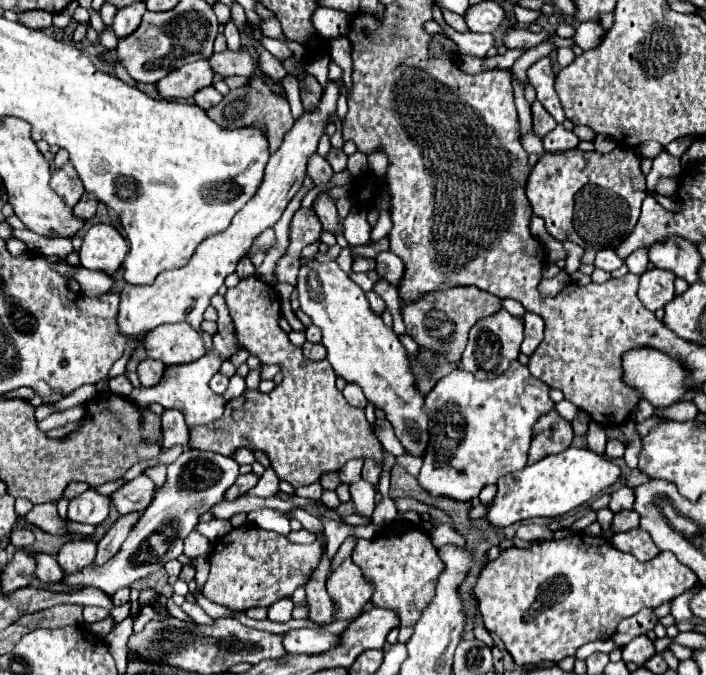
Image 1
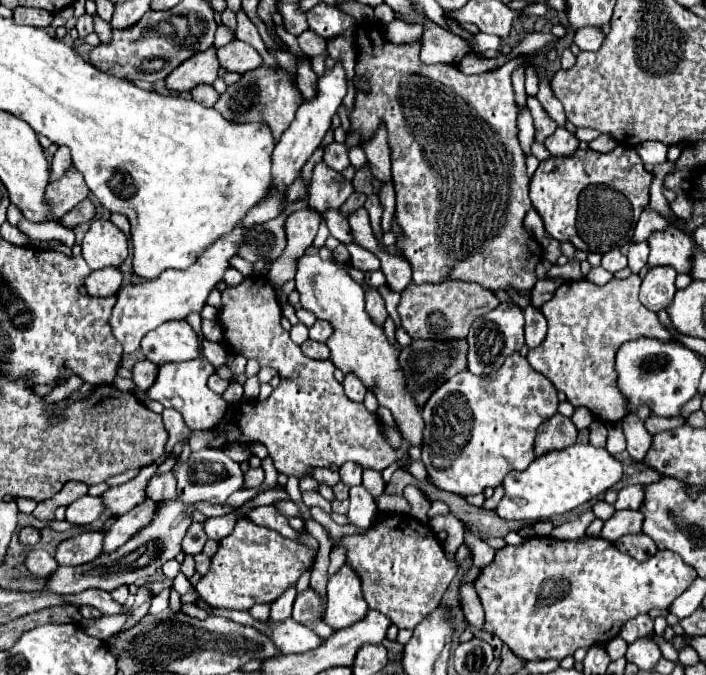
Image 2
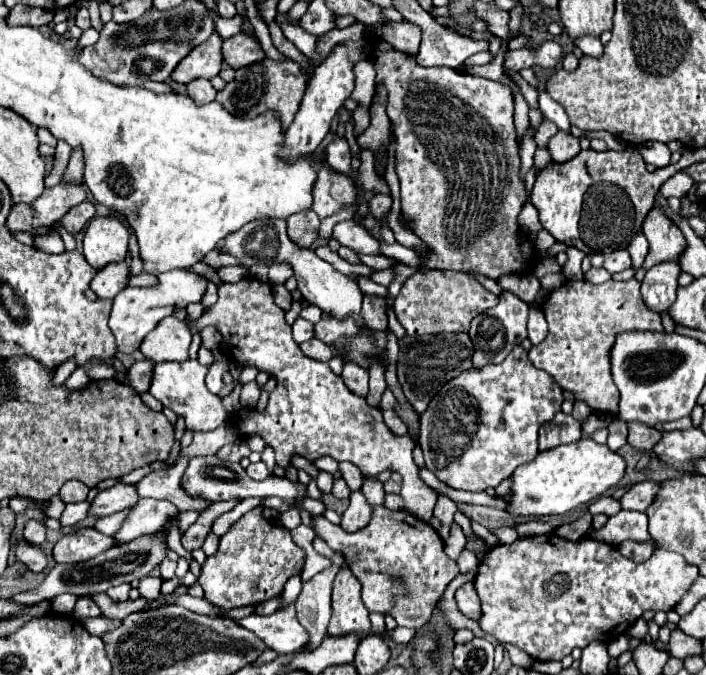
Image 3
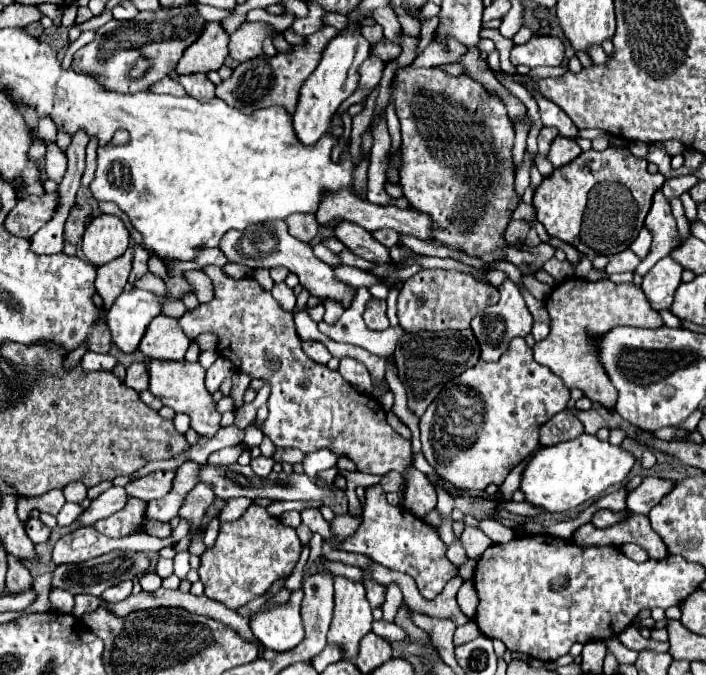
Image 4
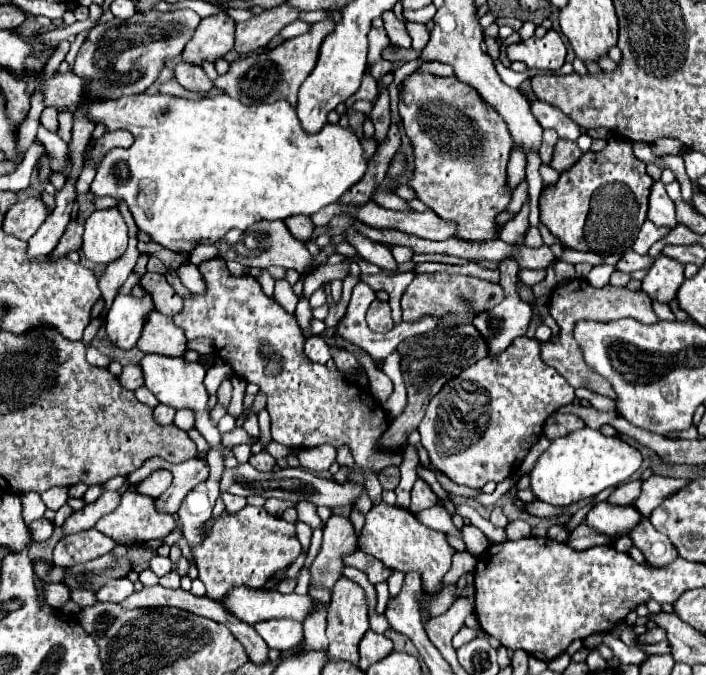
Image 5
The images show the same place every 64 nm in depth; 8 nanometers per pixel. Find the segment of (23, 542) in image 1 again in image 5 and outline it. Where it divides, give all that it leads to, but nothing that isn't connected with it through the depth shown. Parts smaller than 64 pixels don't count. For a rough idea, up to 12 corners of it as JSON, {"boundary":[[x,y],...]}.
{"boundary":[[46,518],[28,526],[34,542],[50,538],[54,526]]}

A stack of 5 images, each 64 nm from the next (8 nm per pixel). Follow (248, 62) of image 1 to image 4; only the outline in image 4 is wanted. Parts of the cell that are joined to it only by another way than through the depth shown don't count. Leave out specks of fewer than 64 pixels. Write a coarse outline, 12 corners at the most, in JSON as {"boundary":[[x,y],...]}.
{"boundary":[[244,22],[228,42],[230,58],[252,60],[262,54],[266,36],[276,30]]}

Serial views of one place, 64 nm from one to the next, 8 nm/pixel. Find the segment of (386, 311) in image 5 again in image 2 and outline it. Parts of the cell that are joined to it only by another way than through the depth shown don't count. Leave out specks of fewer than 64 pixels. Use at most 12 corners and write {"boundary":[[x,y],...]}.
{"boundary":[[378,290],[366,292],[366,312],[376,324],[384,324],[388,312]]}

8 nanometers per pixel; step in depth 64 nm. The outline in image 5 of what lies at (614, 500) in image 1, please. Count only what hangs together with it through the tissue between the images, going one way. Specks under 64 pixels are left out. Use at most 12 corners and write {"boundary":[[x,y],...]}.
{"boundary":[[650,476],[632,506],[642,514],[660,506],[688,480]]}

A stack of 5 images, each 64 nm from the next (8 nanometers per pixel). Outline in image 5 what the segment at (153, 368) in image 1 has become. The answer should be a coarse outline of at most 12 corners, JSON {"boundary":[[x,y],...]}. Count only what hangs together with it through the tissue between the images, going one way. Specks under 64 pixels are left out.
{"boundary":[[124,366],[118,380],[128,390],[144,386],[142,370]]}

